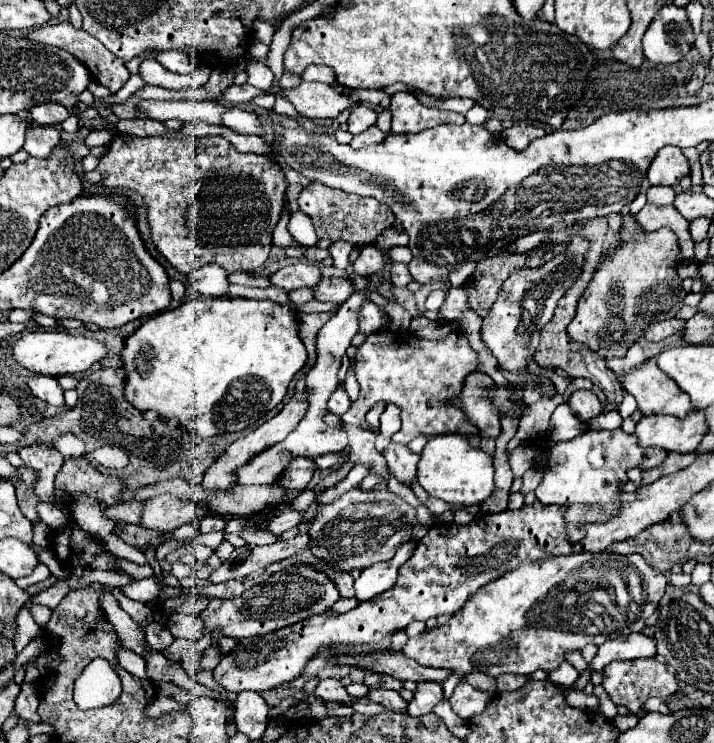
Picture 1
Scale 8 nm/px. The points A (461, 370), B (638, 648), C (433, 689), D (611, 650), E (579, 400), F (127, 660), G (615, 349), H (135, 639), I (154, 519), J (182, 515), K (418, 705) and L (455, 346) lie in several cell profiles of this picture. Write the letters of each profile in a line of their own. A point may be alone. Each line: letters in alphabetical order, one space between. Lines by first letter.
A L
B D
C K
E
F
G
H
I J

